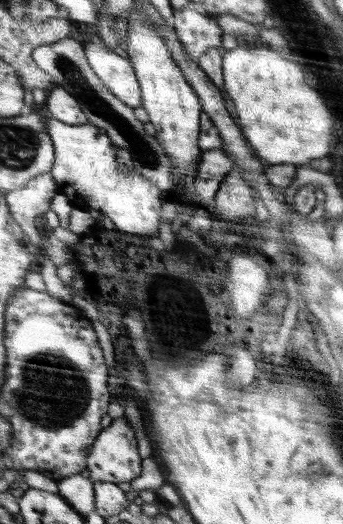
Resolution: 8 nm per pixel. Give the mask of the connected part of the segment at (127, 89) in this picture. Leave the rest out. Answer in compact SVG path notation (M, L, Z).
M98 35L89 38L89 46L84 46L84 52L89 66L111 94L129 107L143 105L140 82L135 78L136 72L133 72L134 66L105 46Z

